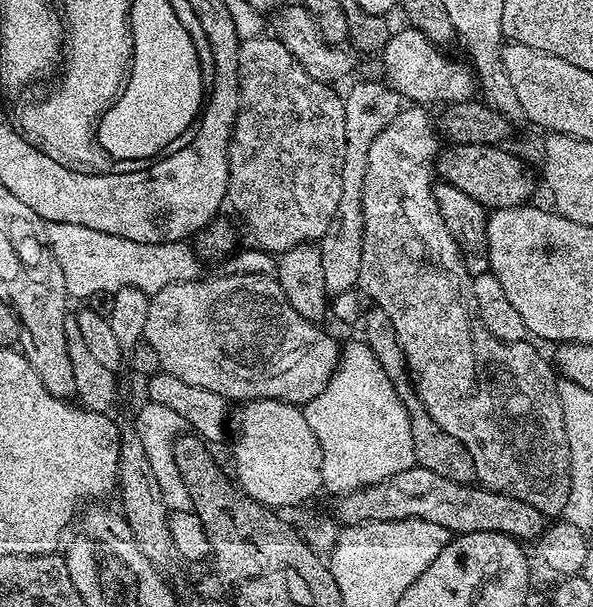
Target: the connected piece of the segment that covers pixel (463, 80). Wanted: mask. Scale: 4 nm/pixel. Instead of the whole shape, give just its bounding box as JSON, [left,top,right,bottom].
[380,26,476,106]

